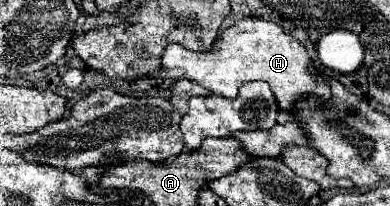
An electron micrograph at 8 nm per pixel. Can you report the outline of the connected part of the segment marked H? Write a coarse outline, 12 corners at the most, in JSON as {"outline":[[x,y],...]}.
{"outline":[[242,19],[208,53],[168,45],[162,67],[216,95],[266,81],[284,113],[332,99],[306,47]]}

